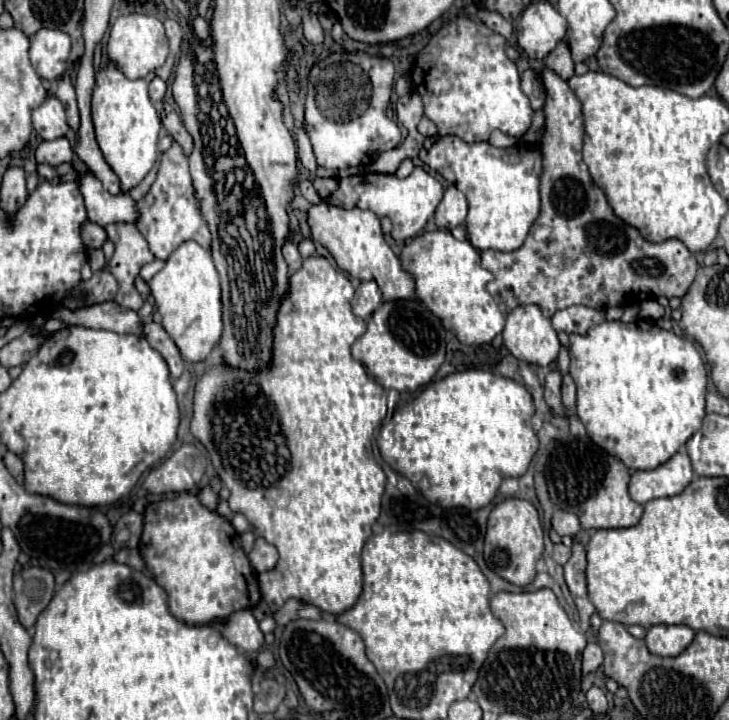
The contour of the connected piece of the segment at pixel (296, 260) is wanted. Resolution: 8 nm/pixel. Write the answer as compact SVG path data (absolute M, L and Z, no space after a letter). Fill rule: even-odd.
M286 241L282 253L284 253L284 259L286 259L288 267L290 267L290 273L294 273L294 271L298 271L302 267L302 255L300 255L298 247L292 241Z

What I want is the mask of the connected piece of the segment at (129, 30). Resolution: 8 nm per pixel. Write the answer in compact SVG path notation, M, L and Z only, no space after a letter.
M140 13L122 15L116 19L116 23L110 29L108 57L120 65L120 69L128 79L140 79L146 77L150 71L156 71L166 63L168 53L170 45L164 33L164 25L154 15L140 15Z

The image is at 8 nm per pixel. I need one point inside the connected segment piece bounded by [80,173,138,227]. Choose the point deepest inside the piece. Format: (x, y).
(103, 208)

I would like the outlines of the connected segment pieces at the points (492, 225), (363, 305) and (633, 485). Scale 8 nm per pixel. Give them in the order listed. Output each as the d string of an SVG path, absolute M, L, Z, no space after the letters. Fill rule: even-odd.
M432 137L424 141L420 159L446 179L446 161L450 161L448 177L454 185L464 191L468 199L468 239L478 251L516 251L532 223L540 215L540 173L542 155L538 147L518 141L512 147L498 149L490 143L466 143L460 137ZM464 171L464 173L462 173Z
M366 281L366 283L360 283L360 287L356 289L356 295L352 301L352 311L354 311L354 315L368 319L381 303L382 293L380 293L378 285L374 281Z
M680 451L652 471L634 471L630 479L630 497L642 505L650 499L672 497L682 493L692 479L694 469L690 457L688 453Z

